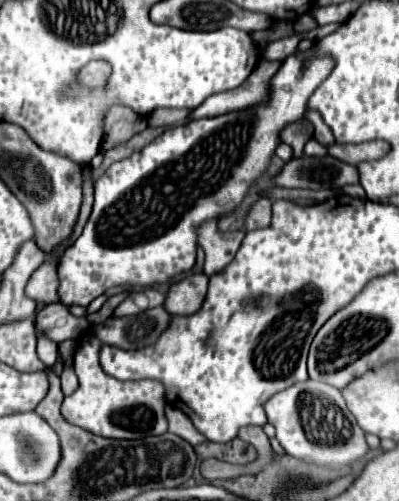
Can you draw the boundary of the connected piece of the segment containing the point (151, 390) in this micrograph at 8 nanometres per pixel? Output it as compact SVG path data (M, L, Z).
M86 335L82 345L76 351L76 375L80 381L80 387L64 399L62 403L62 415L94 433L106 439L142 439L148 435L162 435L166 433L166 417L164 417L164 389L158 385L158 381L118 381L110 375L106 375L98 361L100 341L94 335Z

